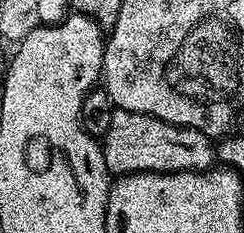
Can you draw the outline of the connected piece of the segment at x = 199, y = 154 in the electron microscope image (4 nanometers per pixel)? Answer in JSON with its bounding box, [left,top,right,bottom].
[103,110,216,175]

